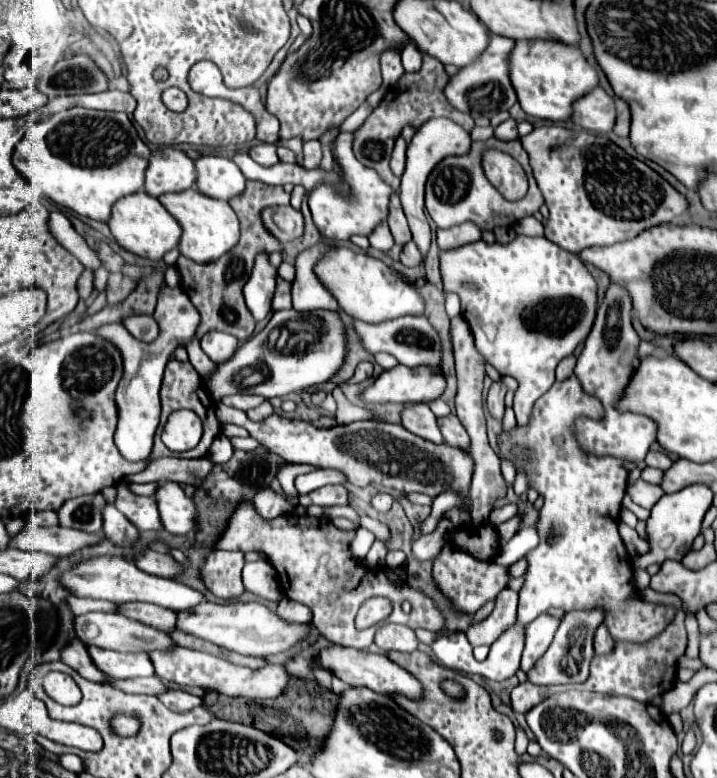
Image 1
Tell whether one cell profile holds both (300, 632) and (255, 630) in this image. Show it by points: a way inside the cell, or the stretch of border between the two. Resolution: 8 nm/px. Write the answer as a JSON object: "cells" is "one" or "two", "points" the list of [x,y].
{"cells":"one","points":[[277,631]]}

